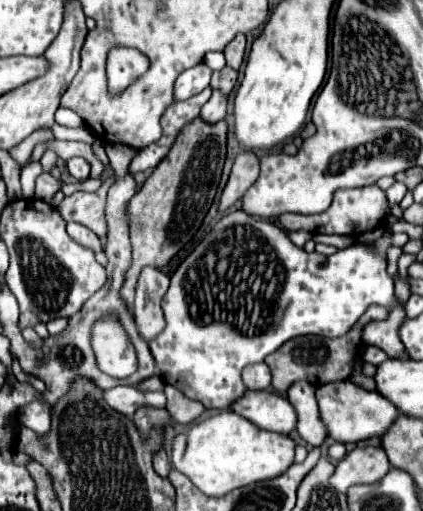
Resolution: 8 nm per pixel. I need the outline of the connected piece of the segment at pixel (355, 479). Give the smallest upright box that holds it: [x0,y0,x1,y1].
[331,448,391,492]

